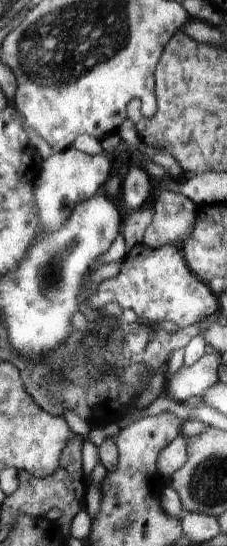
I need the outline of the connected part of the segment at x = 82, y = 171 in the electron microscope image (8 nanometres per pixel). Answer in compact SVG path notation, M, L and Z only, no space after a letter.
M68 147L59 153L55 152L43 161L42 172L35 181L34 196L38 209L39 237L53 233L63 225L71 215L77 203L97 195L101 185L109 179L111 163L105 155L81 153L75 147Z

